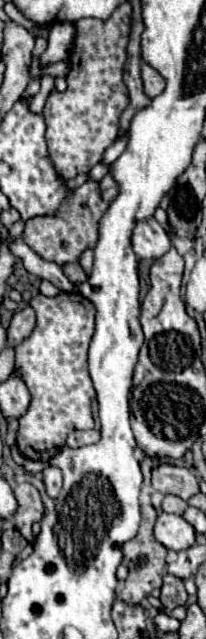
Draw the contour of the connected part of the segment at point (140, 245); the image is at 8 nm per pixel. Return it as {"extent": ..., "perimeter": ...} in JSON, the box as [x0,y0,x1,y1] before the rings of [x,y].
{"extent":[133,218,171,260],"perimeter":[[[155,218],[143,220],[141,224],[137,224],[137,228],[133,228],[133,250],[139,258],[155,260],[161,258],[169,248],[171,240]]]}

